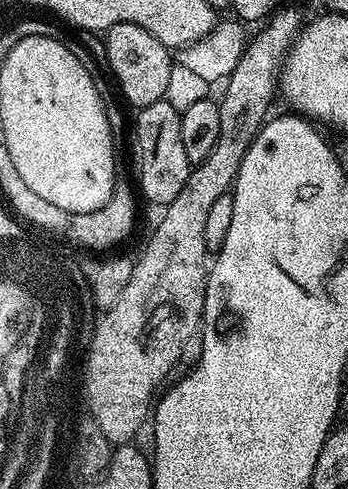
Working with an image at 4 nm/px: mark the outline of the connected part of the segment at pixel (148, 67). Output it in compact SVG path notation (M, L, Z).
M117 23L106 30L107 65L123 92L123 97L138 111L149 107L149 103L164 100L169 87L169 71L173 64L172 50L162 45L145 27L137 27L137 23Z

